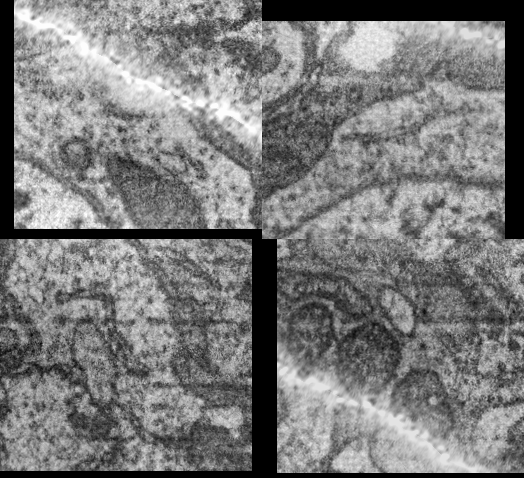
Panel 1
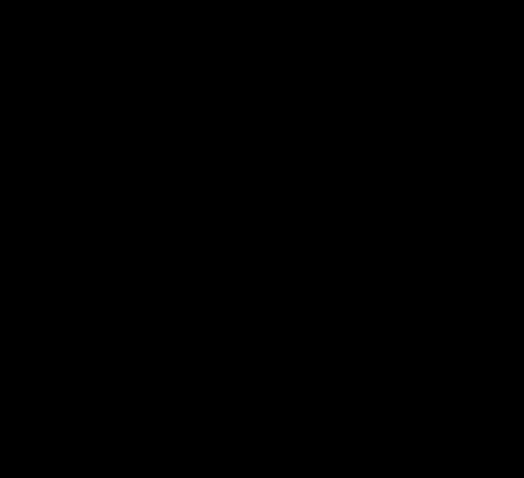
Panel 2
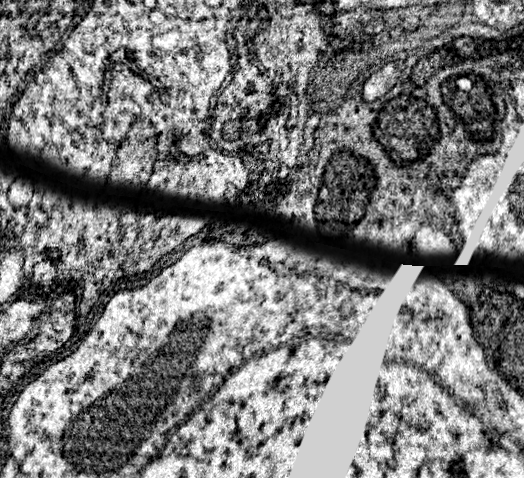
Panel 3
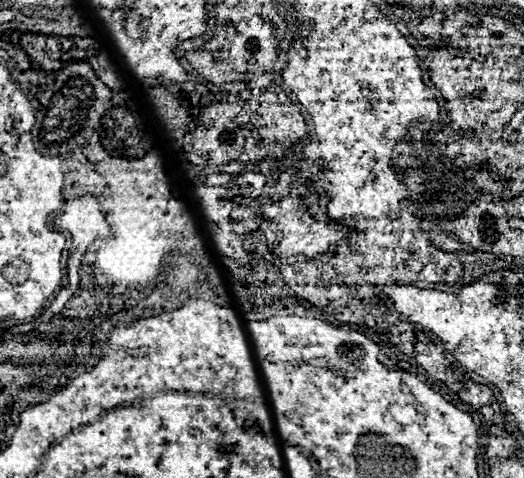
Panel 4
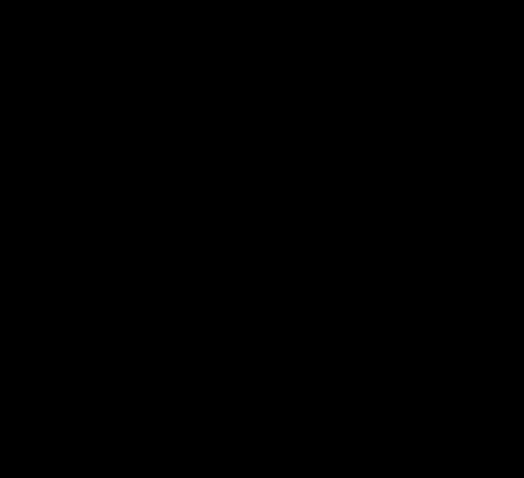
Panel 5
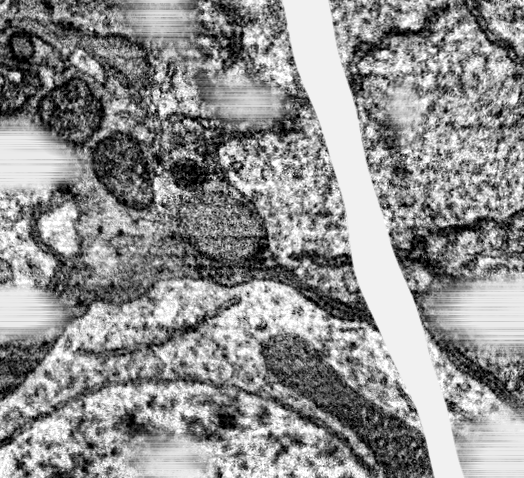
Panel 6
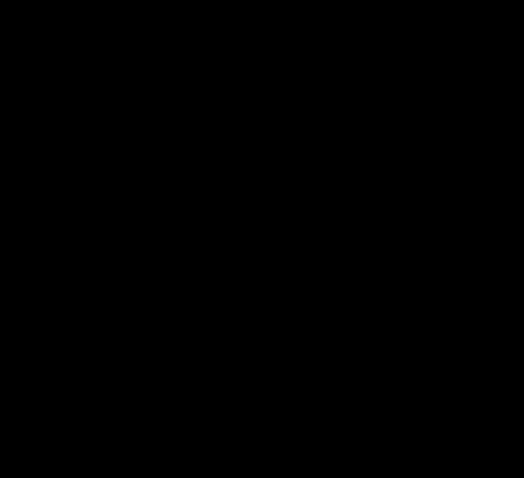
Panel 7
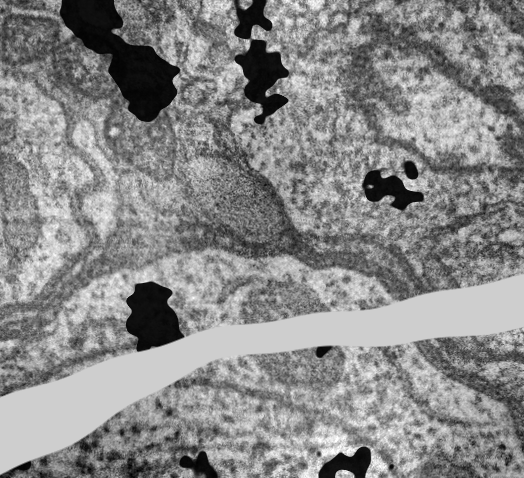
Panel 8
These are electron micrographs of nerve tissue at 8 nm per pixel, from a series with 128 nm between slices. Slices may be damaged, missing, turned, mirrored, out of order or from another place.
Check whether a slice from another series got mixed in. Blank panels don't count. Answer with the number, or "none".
none

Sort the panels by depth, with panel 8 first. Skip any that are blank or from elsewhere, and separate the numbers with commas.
8, 6, 3, 1, 4

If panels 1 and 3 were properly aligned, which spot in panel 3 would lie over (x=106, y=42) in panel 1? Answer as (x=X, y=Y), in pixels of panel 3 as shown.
(x=141, y=254)

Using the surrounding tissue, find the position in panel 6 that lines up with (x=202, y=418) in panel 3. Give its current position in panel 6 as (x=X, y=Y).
(x=308, y=438)

